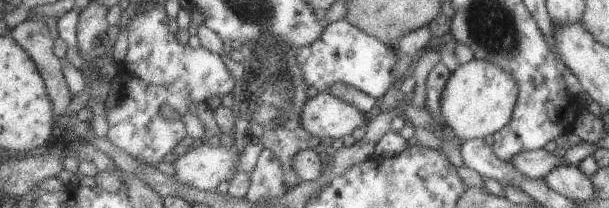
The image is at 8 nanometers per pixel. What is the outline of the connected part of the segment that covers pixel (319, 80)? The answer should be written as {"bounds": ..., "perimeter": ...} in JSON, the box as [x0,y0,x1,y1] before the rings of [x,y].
{"bounds":[298,19,398,100],"perimeter":[[[342,19],[327,23],[321,38],[313,43],[313,45],[300,49],[298,60],[300,61],[307,83],[314,86],[317,91],[330,91],[330,87],[334,83],[345,82],[379,100],[393,81],[393,65],[398,54],[398,52],[393,51],[383,42],[368,36],[367,33],[350,24],[347,19]]]}

